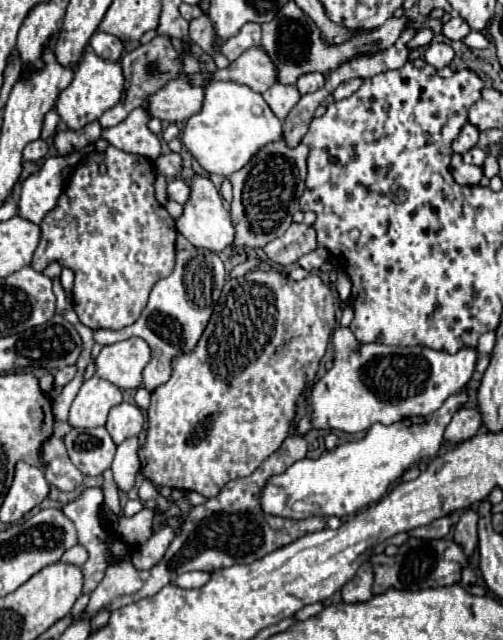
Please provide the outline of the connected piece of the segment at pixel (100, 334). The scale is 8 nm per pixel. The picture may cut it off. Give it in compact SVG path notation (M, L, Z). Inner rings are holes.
M189 246L187 250L177 252L175 270L167 278L163 278L155 284L155 288L151 290L151 296L149 296L149 304L145 306L139 320L123 330L95 330L93 332L95 342L105 346L105 344L113 344L113 340L123 340L123 338L131 338L131 336L143 338L153 352L149 364L145 366L145 372L143 372L143 386L149 392L153 392L157 386L161 386L169 380L171 360L185 352L191 352L195 348L197 340L201 338L201 334L211 318L213 306L219 300L223 282L225 282L225 266L223 266L221 258L209 250Z

